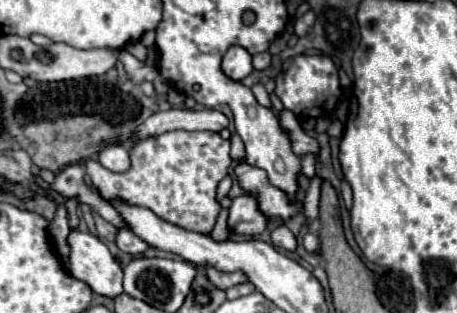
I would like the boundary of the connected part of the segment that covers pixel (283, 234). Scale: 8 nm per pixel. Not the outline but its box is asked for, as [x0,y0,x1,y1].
[271,225,297,251]

